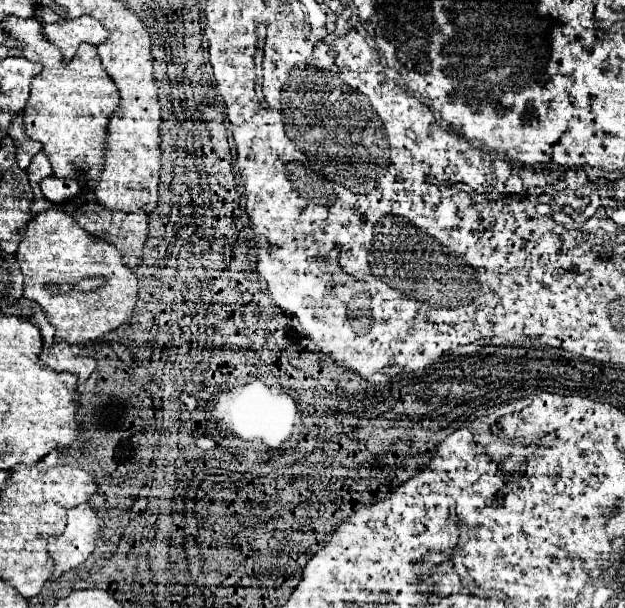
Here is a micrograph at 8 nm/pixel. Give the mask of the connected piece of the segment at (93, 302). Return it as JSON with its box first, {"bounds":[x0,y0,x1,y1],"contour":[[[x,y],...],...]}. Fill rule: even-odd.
{"bounds":[18,207,138,345],"contour":[[[50,207],[38,217],[34,217],[28,227],[26,235],[18,247],[18,265],[24,273],[24,299],[36,301],[46,315],[46,321],[56,329],[56,339],[66,341],[70,345],[86,345],[88,341],[94,341],[102,337],[104,333],[120,327],[132,317],[134,305],[136,305],[136,295],[138,295],[138,279],[134,271],[126,265],[122,265],[122,255],[114,245],[90,237],[84,229],[76,225],[76,221],[64,213],[60,207]],[[82,281],[94,281],[90,287],[80,289]]]}

